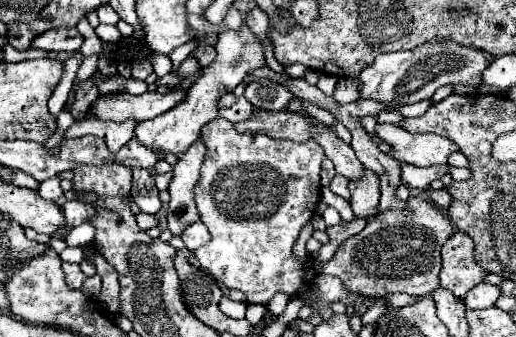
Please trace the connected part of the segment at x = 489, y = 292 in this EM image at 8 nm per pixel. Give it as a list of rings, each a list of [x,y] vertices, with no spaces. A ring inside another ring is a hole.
[[[480,283],[480,285],[474,285],[470,293],[466,293],[464,305],[466,309],[484,309],[484,307],[492,307],[498,297],[500,297],[500,287]]]

